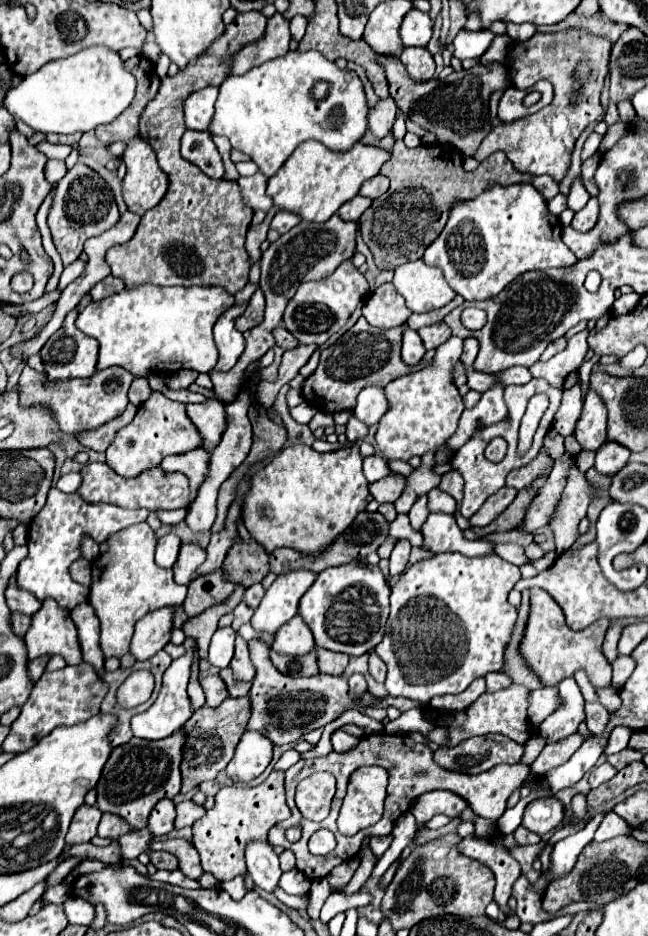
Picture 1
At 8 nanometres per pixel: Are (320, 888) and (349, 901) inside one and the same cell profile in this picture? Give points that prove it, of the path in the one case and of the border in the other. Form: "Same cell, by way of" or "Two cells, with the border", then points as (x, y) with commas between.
Two cells, with the border (320, 918), (322, 907), (324, 906), (326, 899), (328, 899), (332, 892)

